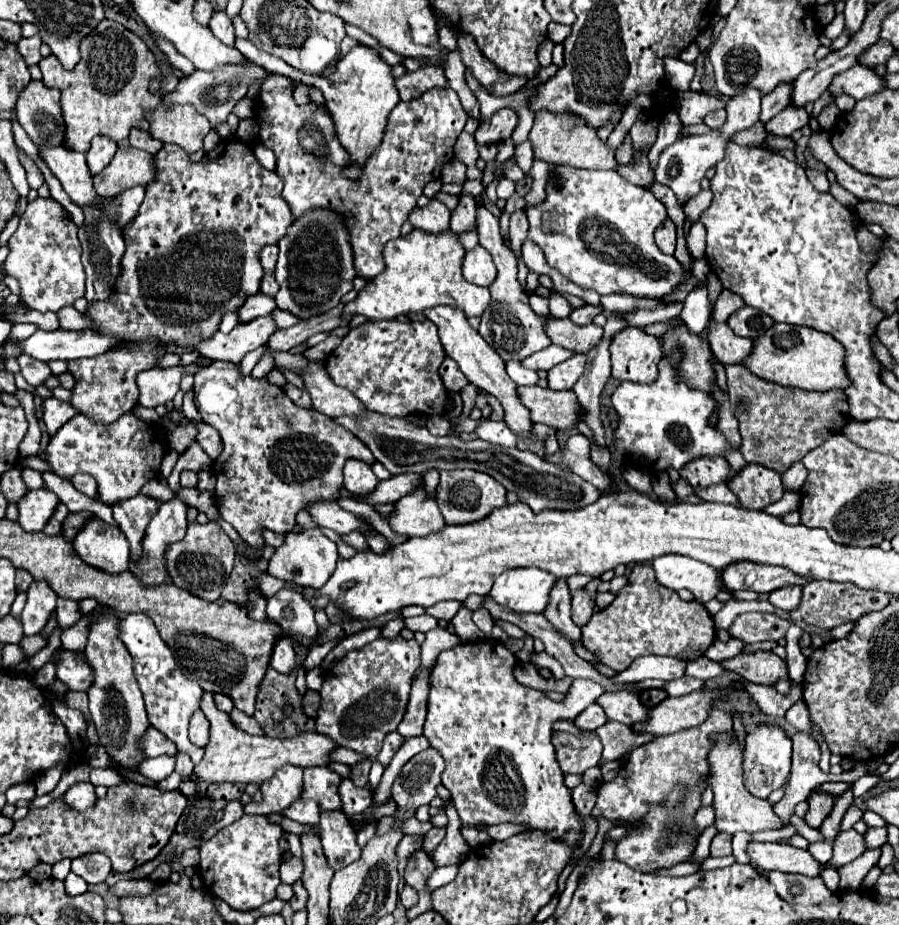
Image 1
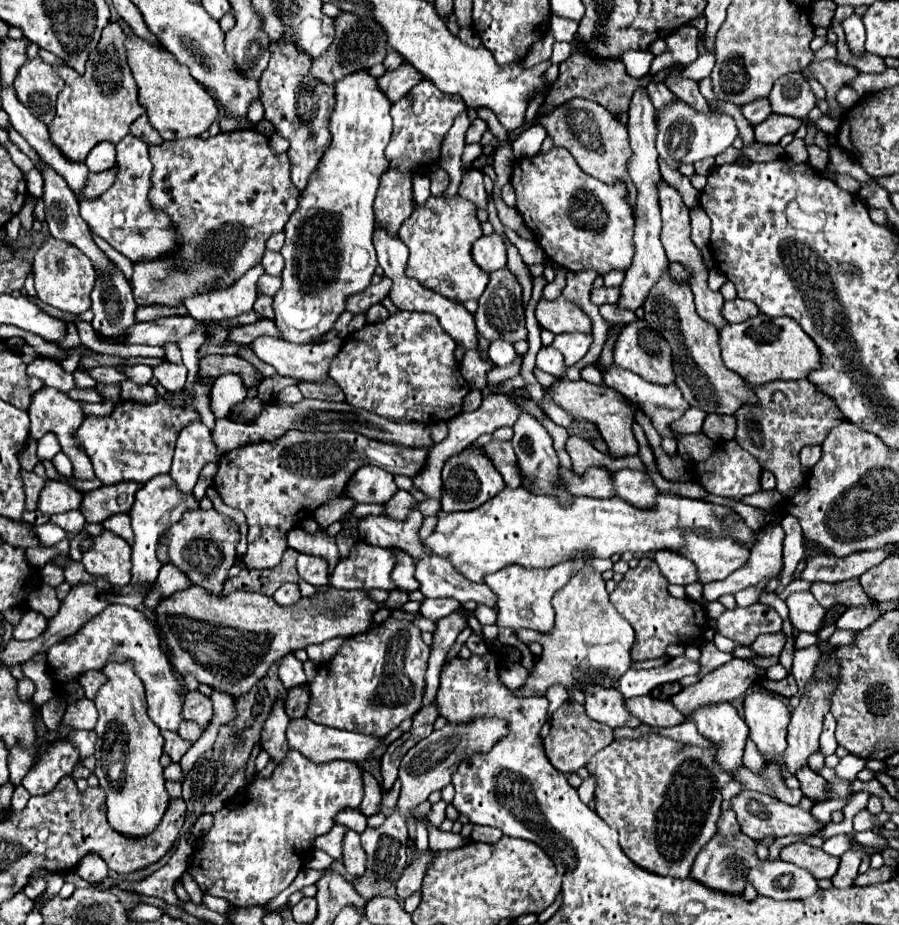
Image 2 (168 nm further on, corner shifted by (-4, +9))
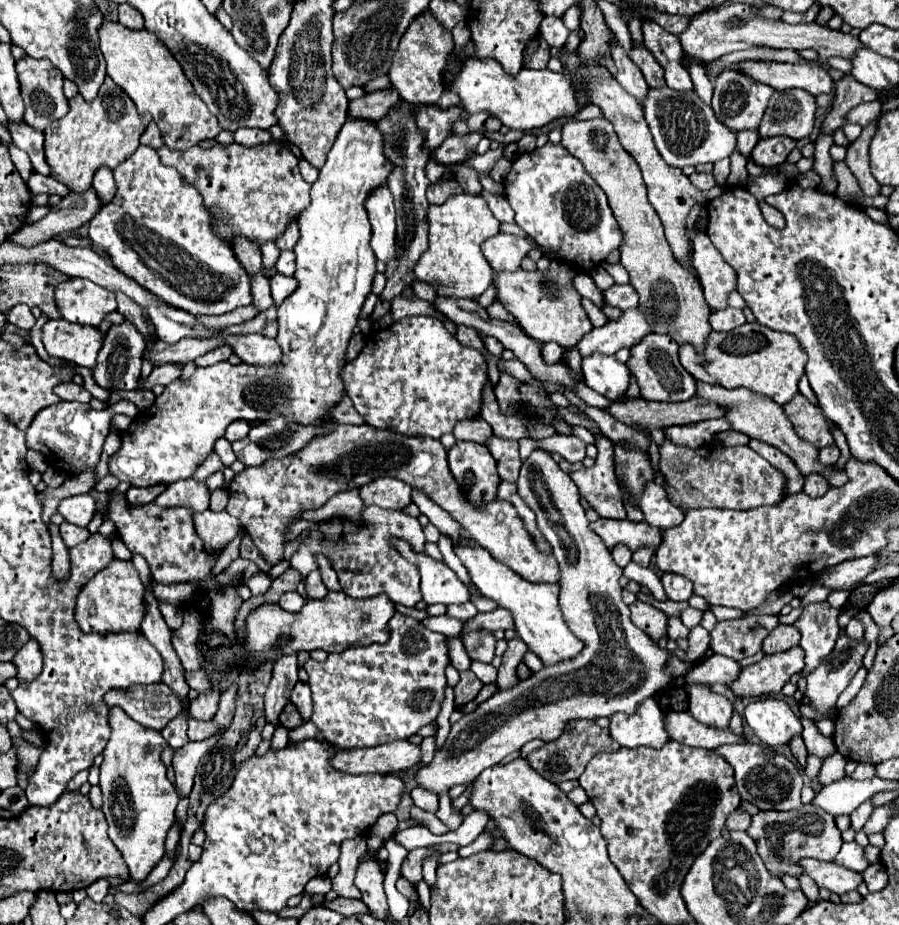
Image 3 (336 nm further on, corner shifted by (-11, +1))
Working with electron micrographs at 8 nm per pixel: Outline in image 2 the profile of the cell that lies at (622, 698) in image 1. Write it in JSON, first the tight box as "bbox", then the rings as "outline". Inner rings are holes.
{"bbox":[627,696,687,728],"outline":[[[639,696],[627,700],[627,710],[637,716],[647,726],[669,728],[675,724],[683,724],[687,718],[677,712],[671,700],[657,700],[651,696]]]}

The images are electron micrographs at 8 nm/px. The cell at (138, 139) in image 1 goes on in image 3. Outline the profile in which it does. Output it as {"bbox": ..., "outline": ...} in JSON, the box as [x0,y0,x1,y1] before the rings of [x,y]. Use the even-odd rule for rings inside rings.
{"bbox":[140,122,164,150],"outline":[[[150,122],[150,124],[148,124],[146,132],[144,132],[144,134],[142,134],[142,138],[140,138],[140,144],[152,146],[154,150],[158,150],[160,146],[164,146],[164,140],[162,140],[162,136],[160,136],[160,130],[158,130],[158,126],[156,126],[154,122]]]}

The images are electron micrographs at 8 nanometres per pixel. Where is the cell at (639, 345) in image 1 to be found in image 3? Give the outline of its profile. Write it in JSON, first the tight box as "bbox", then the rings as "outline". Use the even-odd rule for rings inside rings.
{"bbox":[626,332,696,402],"outline":[[[650,332],[638,344],[630,348],[630,360],[626,362],[630,372],[636,376],[640,386],[640,396],[646,400],[660,400],[660,402],[684,402],[690,400],[696,392],[694,378],[682,368],[678,360],[678,344],[670,340],[670,336]]]}

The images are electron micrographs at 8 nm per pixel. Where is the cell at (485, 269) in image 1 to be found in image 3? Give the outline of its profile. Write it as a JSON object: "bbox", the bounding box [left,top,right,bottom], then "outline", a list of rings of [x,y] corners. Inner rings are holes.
{"bbox":[482,234,532,272],"outline":[[[496,234],[494,238],[482,244],[484,258],[494,272],[514,272],[520,268],[522,258],[532,248],[526,238],[512,234]]]}

